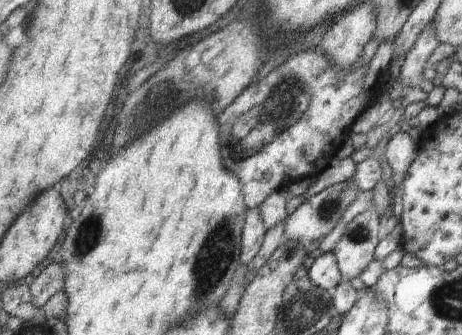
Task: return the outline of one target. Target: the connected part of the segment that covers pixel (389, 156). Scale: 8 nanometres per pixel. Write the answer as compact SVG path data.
M395 133L387 141L384 158L389 168L391 168L393 186L401 186L409 162L413 160L415 149L415 144L413 144L413 140L409 138L407 133Z

